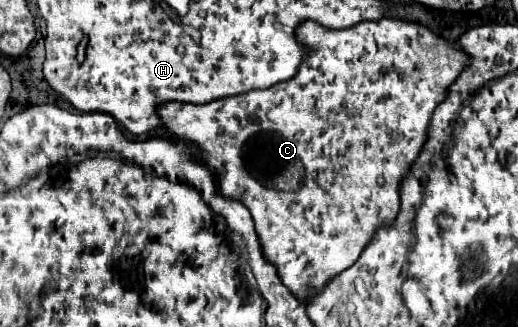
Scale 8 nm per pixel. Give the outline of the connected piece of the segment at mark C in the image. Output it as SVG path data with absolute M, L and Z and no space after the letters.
M403 19L361 21L361 23L357 23L349 29L341 29L341 31L325 29L323 25L317 25L315 21L303 21L297 27L295 35L297 35L297 41L301 45L305 45L305 49L309 53L303 57L303 61L297 69L297 75L291 77L289 81L271 85L267 89L253 89L253 91L231 95L231 97L225 97L225 99L215 99L215 101L205 103L205 105L167 101L167 103L161 103L157 107L157 115L163 123L163 127L173 135L173 141L187 141L191 147L195 145L193 147L195 157L217 179L217 193L221 193L227 199L241 201L251 211L251 217L255 221L255 231L257 231L257 237L261 241L261 249L263 249L265 259L271 265L277 267L279 279L293 293L293 297L297 297L299 301L307 301L313 293L317 293L317 289L323 289L339 273L349 269L359 259L363 249L371 243L373 233L381 225L389 225L395 219L395 213L397 213L395 205L401 201L399 199L401 197L399 195L401 181L405 179L405 175L409 175L411 165L415 163L417 155L421 153L421 147L425 145L427 129L429 129L431 115L433 115L435 107L445 101L445 95L447 95L449 87L461 75L461 71L465 69L465 63L469 61L469 55L461 47L457 47L455 43L449 43L447 39L433 33L429 27L425 27L421 23L403 21Z

